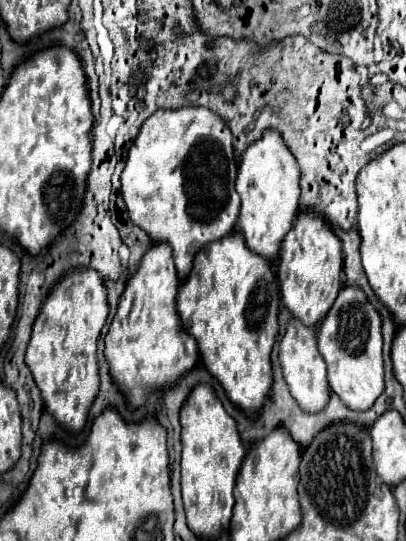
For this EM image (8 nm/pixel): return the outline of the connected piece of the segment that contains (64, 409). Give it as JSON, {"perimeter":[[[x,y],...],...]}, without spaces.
{"perimeter":[[[92,268],[68,272],[44,300],[32,326],[32,338],[26,350],[26,366],[40,388],[46,410],[68,430],[82,430],[88,410],[98,394],[96,346],[108,318],[106,284]]]}

